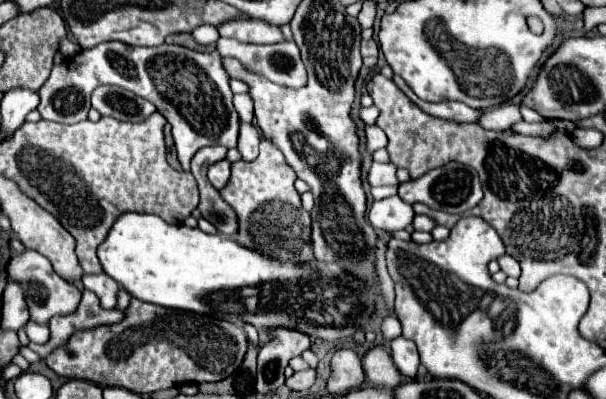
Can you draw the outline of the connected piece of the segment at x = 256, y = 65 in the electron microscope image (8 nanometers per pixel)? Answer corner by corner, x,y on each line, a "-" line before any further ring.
220,37
216,43
216,51
220,53
222,59
234,57
244,65
246,71
264,75
266,79
270,79
276,85
284,85
284,87
292,87
292,89
306,85
306,69
304,69
304,63
300,59
300,51
294,41
282,41
276,45
250,45
250,43
238,43
234,39

